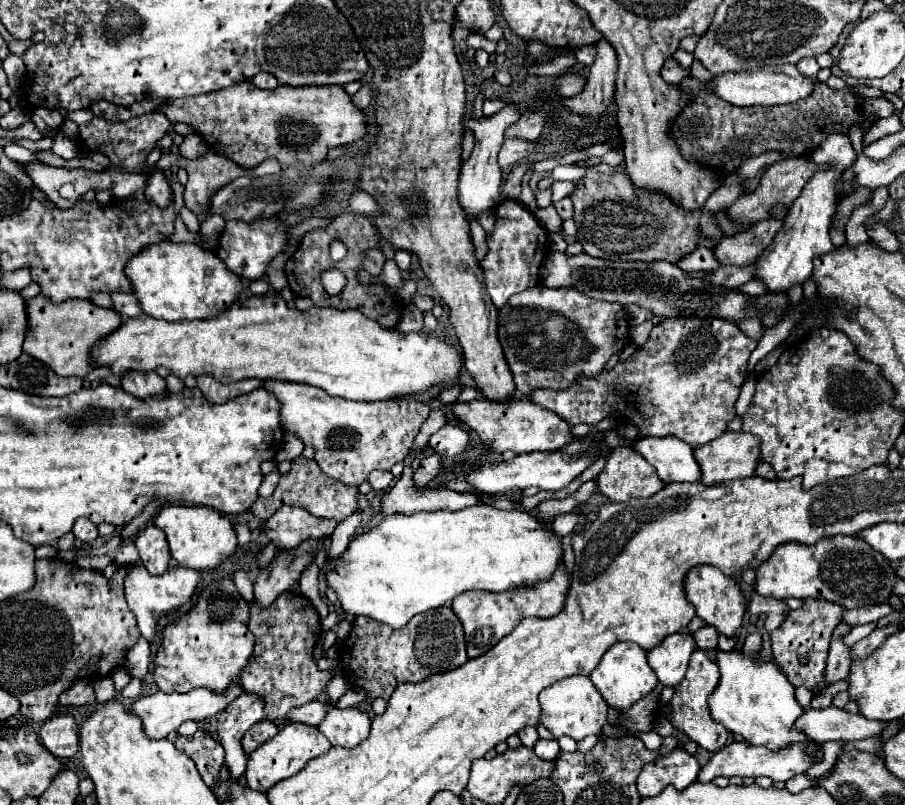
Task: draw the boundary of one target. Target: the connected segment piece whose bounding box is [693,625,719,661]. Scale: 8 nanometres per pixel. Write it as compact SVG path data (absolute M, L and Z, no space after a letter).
M705 625L703 629L695 631L693 637L695 637L695 641L697 641L697 647L699 647L699 649L707 649L707 653L711 655L711 659L715 661L715 659L717 659L717 651L719 651L719 647L717 647L717 637L719 637L719 633L715 631L715 627Z

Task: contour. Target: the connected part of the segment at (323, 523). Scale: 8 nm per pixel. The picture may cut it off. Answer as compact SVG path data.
M285 505L265 521L263 533L279 549L293 549L309 537L327 537L337 527L335 521L319 519L301 507Z

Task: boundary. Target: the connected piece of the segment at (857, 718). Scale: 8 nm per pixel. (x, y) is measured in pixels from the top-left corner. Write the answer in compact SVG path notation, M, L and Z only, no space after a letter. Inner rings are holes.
M831 705L827 709L805 709L797 721L797 727L813 741L827 743L879 737L885 729L885 723L865 719L861 713L849 713Z

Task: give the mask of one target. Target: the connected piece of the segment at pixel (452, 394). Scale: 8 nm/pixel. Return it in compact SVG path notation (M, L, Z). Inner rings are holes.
M455 385L455 387L451 387L451 389L445 389L445 391L439 395L439 399L441 399L441 403L443 403L445 407L449 407L449 405L453 405L453 403L457 401L459 393L461 393L461 385Z

